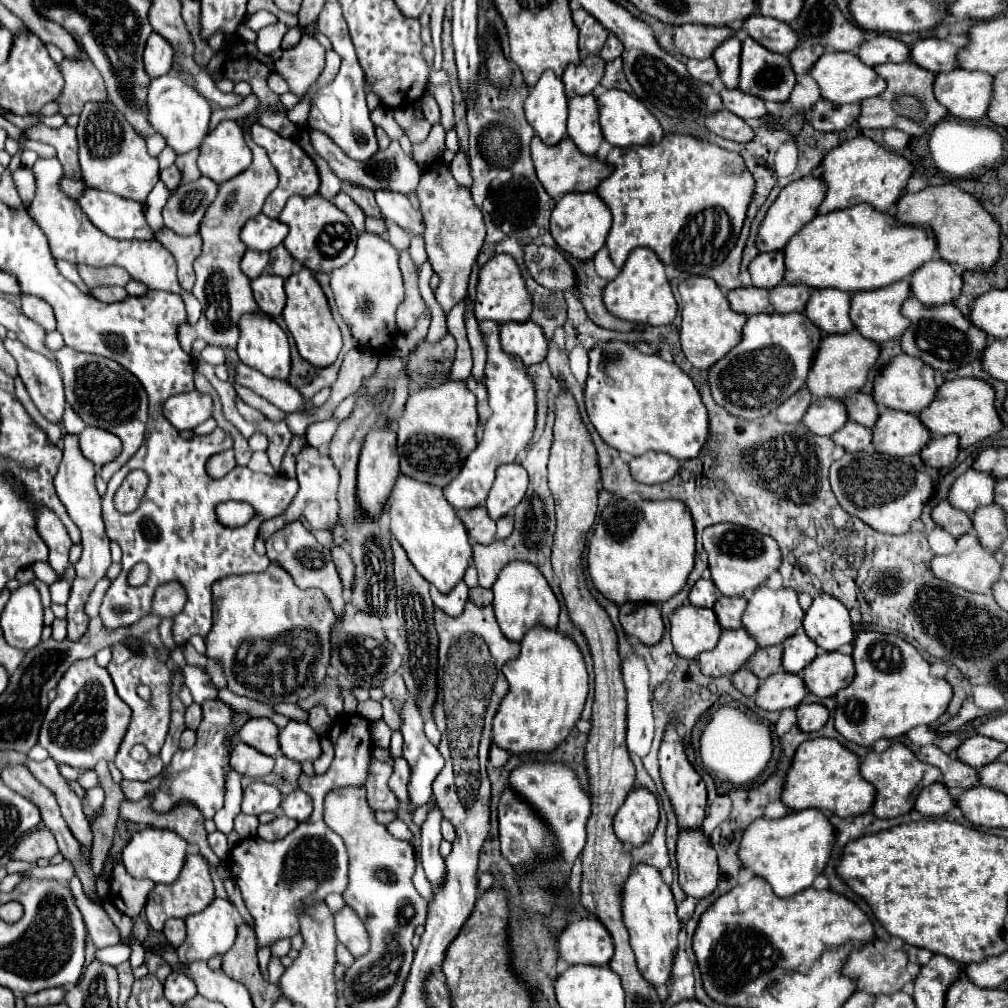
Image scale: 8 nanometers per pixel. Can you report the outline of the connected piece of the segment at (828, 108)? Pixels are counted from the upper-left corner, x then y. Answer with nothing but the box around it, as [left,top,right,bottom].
[803,100,859,132]

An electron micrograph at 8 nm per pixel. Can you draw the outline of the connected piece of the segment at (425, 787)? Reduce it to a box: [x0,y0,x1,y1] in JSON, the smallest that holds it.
[399,700,445,808]

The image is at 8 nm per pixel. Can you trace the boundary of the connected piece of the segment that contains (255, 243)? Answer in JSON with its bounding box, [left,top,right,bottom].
[241,214,287,250]

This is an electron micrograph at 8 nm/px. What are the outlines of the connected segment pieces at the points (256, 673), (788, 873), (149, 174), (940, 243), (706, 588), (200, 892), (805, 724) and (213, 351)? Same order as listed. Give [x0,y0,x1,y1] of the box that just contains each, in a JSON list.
[[205,562,335,704],[737,808,835,898],[77,102,159,204],[895,186,1001,272],[689,580,717,608],[145,854,215,930],[797,704,829,732],[201,346,225,366]]

